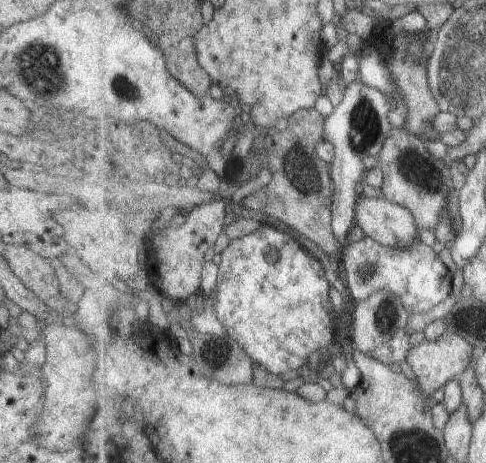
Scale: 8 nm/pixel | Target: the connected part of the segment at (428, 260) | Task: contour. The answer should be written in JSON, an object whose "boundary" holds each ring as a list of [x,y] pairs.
{"boundary":[[[365,237],[348,246],[345,254],[346,272],[348,274],[348,294],[358,302],[367,300],[375,292],[387,288],[404,299],[410,312],[429,312],[442,302],[449,300],[454,292],[456,272],[445,264],[441,254],[423,242],[401,250],[381,244],[373,237]]]}

